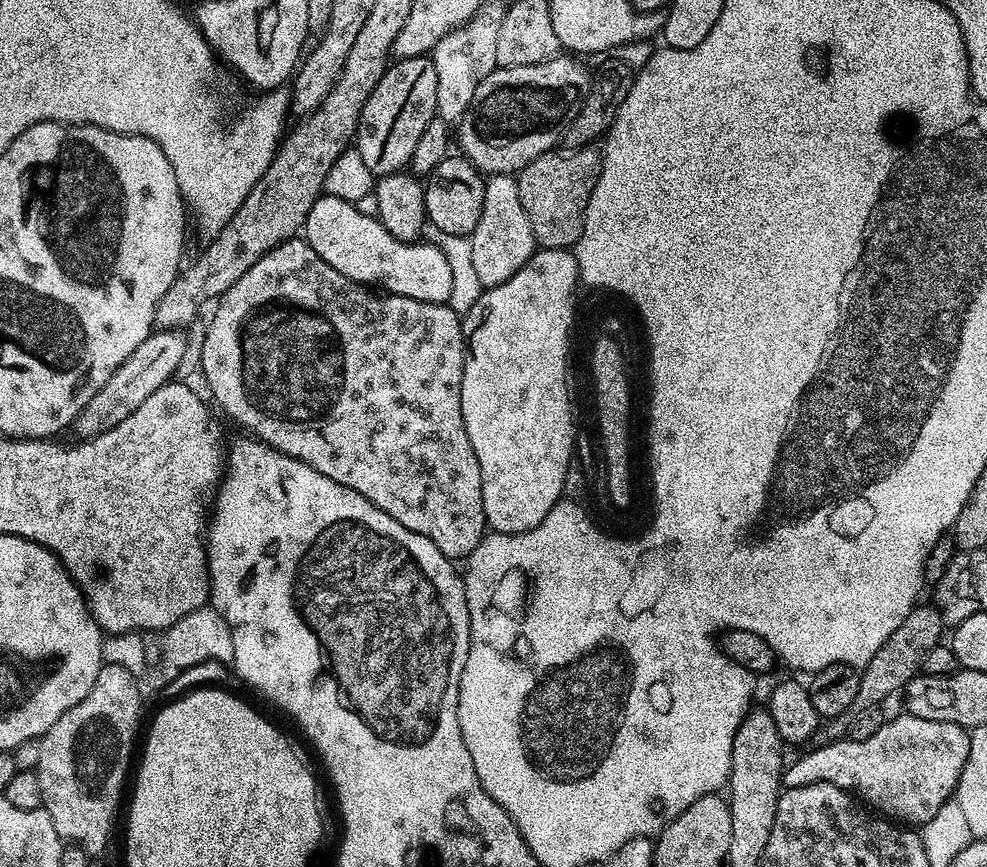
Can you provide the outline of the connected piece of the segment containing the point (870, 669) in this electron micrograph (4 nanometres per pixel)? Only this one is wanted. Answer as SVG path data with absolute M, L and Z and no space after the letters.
M935 606L920 607L913 607L912 612L906 614L902 626L898 626L898 630L894 630L894 634L890 634L890 638L886 638L882 650L878 650L878 654L874 654L874 658L860 672L858 698L854 698L851 706L853 713L883 705L885 703L883 700L887 696L894 695L896 691L897 695L908 687L913 678L921 675L926 662L926 654L930 654L930 650L934 650L934 646L941 643L943 636L940 635L944 631L946 632L946 625L939 608Z

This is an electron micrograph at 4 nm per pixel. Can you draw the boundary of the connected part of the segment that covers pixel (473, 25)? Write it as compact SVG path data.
M492 2L472 17L468 23L455 28L432 48L430 58L438 74L438 102L436 111L443 120L458 122L472 107L478 86L498 66L498 29L502 27L504 8L495 8Z

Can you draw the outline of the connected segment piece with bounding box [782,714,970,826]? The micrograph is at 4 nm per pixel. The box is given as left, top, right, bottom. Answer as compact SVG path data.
M901 714L893 720L891 717L882 731L870 738L824 742L821 748L798 757L793 764L791 761L785 767L782 784L784 788L797 788L819 780L830 782L855 794L885 817L912 826L928 826L940 815L944 803L953 799L969 754L969 729L954 722Z

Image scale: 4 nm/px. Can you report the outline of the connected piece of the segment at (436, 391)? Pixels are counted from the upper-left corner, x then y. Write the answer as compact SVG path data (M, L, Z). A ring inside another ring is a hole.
M303 238L284 240L265 256L258 258L230 290L219 293L216 313L204 332L204 341L200 344L200 368L204 371L204 380L216 399L216 404L236 424L244 427L261 444L277 448L282 454L293 456L306 462L326 478L334 478L342 486L362 494L378 510L390 514L394 522L402 522L406 530L422 534L442 550L442 554L453 562L463 561L482 542L486 535L486 521L482 506L482 470L478 466L478 454L470 446L470 434L466 434L466 422L462 418L462 374L464 373L464 325L461 313L455 312L447 304L420 302L418 298L406 298L381 294L371 287L356 284L346 274L338 274L330 262L322 262L318 254Z

